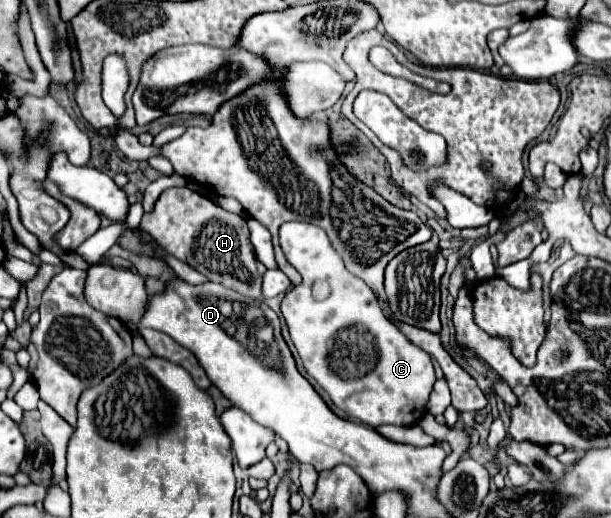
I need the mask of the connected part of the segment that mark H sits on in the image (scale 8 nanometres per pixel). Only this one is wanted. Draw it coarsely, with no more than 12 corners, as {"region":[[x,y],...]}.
{"region":[[167,188],[141,230],[225,288],[263,298],[245,216]]}

